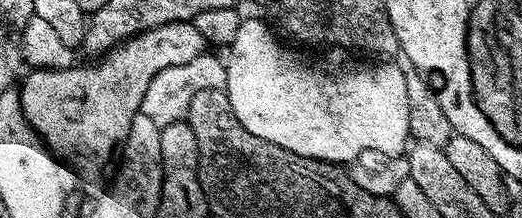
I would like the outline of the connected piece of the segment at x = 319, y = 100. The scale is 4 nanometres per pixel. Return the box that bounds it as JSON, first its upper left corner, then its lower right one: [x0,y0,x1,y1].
[227,17,411,164]

